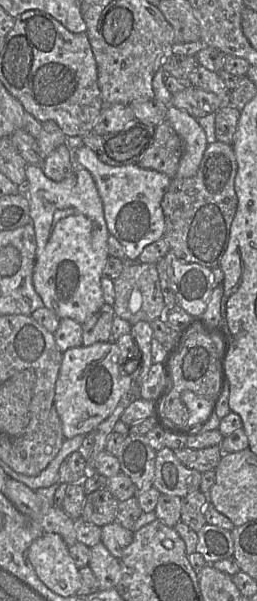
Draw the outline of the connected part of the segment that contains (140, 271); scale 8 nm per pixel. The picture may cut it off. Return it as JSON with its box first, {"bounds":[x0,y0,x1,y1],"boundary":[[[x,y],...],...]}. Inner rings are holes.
{"bounds":[113,259,166,325],"boundary":[[[124,259],[122,272],[113,279],[115,301],[113,308],[115,315],[126,320],[131,325],[146,321],[152,322],[157,318],[164,318],[166,305],[155,263],[144,263],[137,259]]]}

